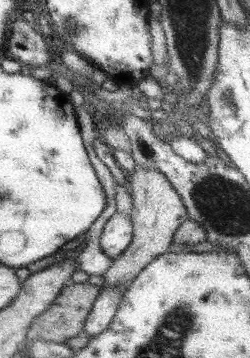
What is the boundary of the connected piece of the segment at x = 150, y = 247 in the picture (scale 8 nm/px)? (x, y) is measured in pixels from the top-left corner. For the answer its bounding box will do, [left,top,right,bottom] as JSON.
[101,164,187,289]

